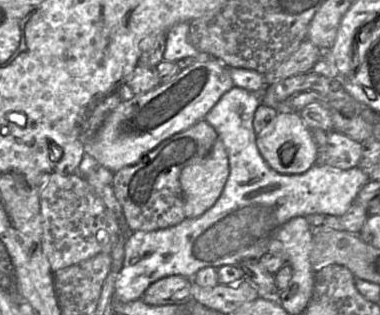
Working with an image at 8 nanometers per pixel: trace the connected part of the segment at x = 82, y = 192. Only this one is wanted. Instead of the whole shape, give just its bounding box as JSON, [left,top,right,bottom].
[40,171,124,272]

